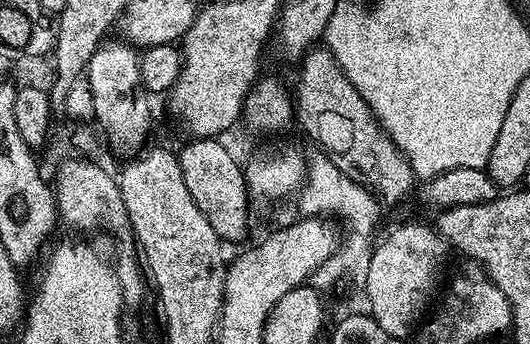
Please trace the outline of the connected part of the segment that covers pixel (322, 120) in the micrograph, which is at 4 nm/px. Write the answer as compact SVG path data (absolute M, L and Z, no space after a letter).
M313 48L304 55L299 66L300 75L296 78L296 90L294 86L294 118L298 126L300 122L301 128L308 133L309 140L323 150L324 155L334 164L334 168L338 168L346 176L372 191L381 203L402 201L411 192L412 185L414 190L418 179L412 173L406 156L380 127L380 121L372 114L366 100L362 100L354 84L350 84L331 52L326 48Z

